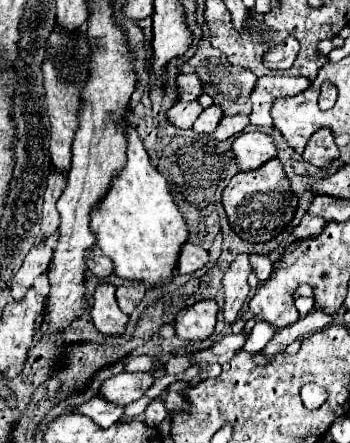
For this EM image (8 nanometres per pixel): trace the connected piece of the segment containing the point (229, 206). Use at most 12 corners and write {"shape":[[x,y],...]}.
{"shape":[[276,158],[222,192],[230,226],[286,226],[298,206]]}

